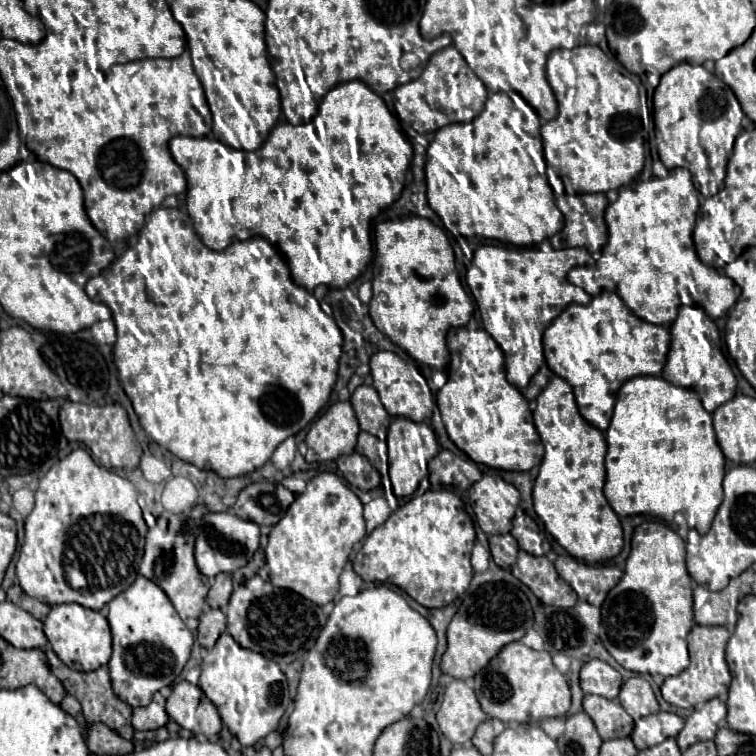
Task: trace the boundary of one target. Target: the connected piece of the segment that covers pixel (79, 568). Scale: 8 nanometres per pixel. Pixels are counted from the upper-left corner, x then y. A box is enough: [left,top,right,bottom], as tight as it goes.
[16,448,147,610]

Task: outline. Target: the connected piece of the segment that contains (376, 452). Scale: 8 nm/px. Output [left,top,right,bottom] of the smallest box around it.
[352,432,475,608]

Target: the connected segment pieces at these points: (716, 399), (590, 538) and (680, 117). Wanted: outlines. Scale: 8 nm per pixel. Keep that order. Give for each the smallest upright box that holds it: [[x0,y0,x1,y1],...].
[[663,306,737,412],[533,376,623,564],[648,62,745,196]]

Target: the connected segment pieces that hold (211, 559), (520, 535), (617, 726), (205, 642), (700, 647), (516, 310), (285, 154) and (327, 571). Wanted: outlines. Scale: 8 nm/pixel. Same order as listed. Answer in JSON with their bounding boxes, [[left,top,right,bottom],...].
[[195,512,260,578],[511,510,546,556],[583,694,633,740],[197,610,227,650],[661,626,731,708],[466,241,591,388],[169,80,413,292],[265,472,365,606]]

